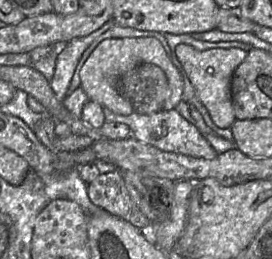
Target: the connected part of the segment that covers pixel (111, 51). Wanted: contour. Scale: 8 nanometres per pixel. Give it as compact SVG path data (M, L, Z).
M152 36L102 40L89 55L80 71L81 87L89 100L98 103L103 110L108 110L117 115L130 115L134 112L132 105L120 95L116 87L116 81L121 75L141 64L153 64L164 71L169 87L164 108L165 110L175 108L182 99L183 79L162 43Z

